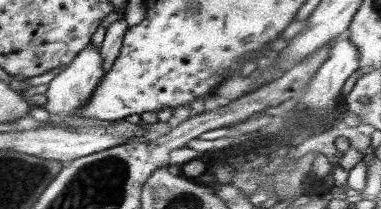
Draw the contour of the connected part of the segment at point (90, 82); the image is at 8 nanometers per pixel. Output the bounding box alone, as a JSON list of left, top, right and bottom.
[45,44,103,121]

